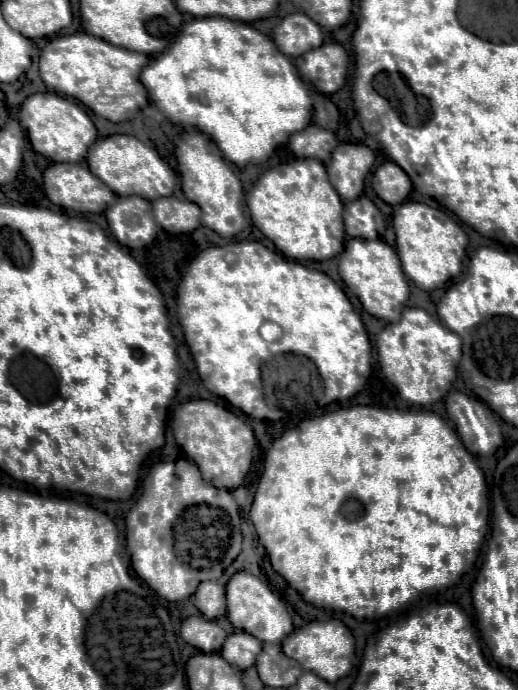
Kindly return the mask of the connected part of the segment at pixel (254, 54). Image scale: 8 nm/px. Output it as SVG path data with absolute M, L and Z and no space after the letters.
M218 16L188 21L164 55L144 67L140 81L146 87L150 101L172 125L204 131L214 139L224 159L236 167L264 163L274 149L288 141L290 133L302 131L312 121L312 99L298 77L298 69L286 55L276 51L270 37L262 35L250 23Z

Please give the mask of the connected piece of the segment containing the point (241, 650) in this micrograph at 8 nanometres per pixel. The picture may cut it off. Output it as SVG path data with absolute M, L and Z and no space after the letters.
M236 631L236 633L226 637L220 655L232 667L238 667L240 671L246 671L254 665L260 651L262 651L262 643L256 637L244 633L244 631Z

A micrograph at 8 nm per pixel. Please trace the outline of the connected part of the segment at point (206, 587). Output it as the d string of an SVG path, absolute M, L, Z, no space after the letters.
M208 581L208 583L200 583L198 591L196 591L196 607L200 609L200 613L206 619L218 619L222 615L226 615L226 595L224 595L224 585L216 583L216 581Z

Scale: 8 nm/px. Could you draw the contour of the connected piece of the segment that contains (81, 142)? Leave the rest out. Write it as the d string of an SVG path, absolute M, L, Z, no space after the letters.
M34 93L20 109L20 125L26 129L32 149L58 163L80 163L86 157L88 147L96 141L96 127L88 115L72 101L58 97L56 93Z

